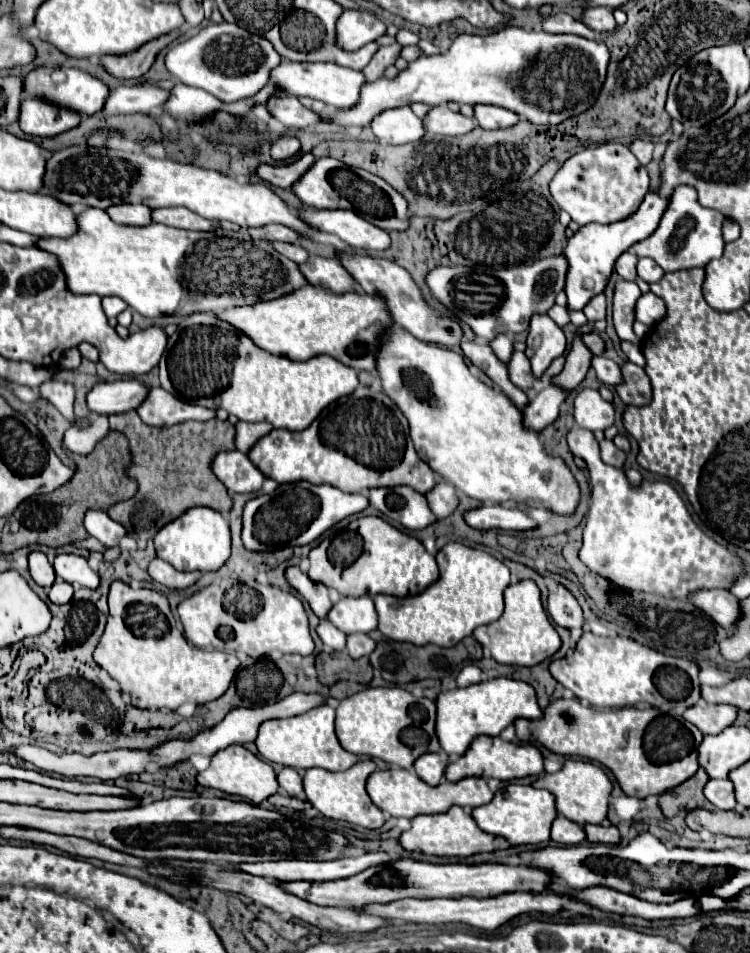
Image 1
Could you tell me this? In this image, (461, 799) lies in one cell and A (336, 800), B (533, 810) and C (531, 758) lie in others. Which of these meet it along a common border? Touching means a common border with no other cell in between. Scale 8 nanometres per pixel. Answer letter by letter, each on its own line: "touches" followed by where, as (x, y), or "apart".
A: touches (371, 798)
B: touches (484, 803)
C: touches (468, 777)

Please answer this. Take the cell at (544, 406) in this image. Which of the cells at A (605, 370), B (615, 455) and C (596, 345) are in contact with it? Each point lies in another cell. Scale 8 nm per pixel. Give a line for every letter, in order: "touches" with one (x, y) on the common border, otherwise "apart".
A: apart
B: apart
C: apart

